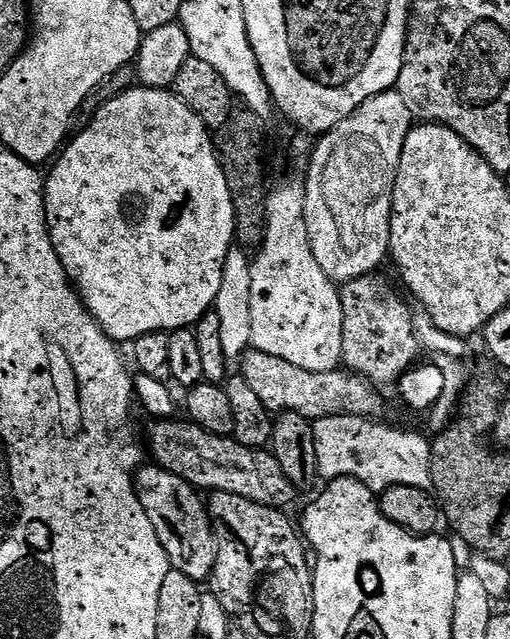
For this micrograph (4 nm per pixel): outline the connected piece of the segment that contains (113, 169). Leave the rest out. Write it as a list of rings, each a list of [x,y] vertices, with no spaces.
[[[143,87],[127,89],[116,99],[102,104],[93,116],[94,122],[74,142],[71,140],[61,150],[60,156],[53,162],[54,170],[51,171],[50,177],[48,173],[44,181],[46,226],[50,229],[52,247],[64,267],[66,278],[77,289],[78,296],[86,304],[86,310],[93,315],[94,322],[115,343],[123,343],[122,341],[132,343],[140,339],[140,335],[171,334],[176,329],[191,328],[197,325],[198,320],[205,313],[211,312],[216,295],[220,295],[224,259],[236,241],[234,204],[228,187],[228,179],[218,161],[215,138],[208,132],[206,124],[198,118],[196,111],[192,111],[192,107],[188,107],[188,103],[184,103],[178,98],[177,93],[170,89]]]

